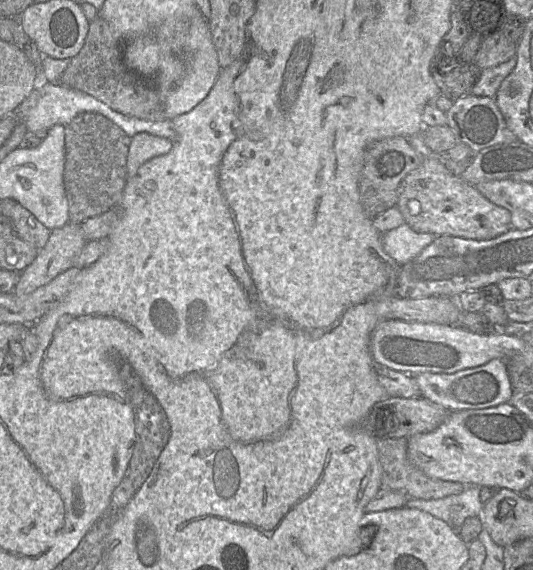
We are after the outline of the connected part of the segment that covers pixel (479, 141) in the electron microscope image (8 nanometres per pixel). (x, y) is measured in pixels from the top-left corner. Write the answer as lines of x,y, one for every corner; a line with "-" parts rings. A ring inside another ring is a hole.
466,95
453,102
446,113
447,126
456,134
459,143
469,146
474,152
504,143
517,140
514,133
508,128
506,121
498,108
495,98

